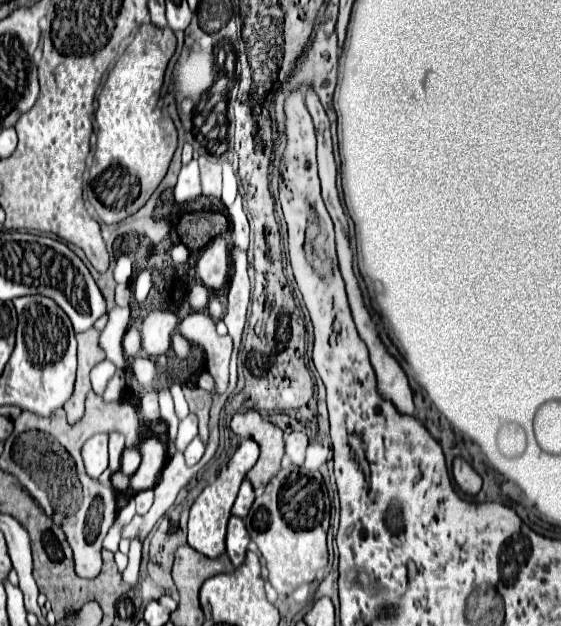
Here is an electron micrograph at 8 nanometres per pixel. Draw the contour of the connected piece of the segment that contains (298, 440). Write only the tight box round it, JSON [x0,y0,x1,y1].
[286,433,308,465]

